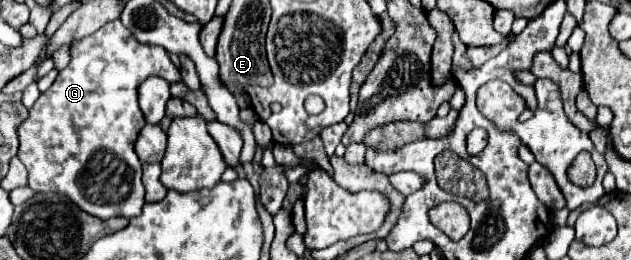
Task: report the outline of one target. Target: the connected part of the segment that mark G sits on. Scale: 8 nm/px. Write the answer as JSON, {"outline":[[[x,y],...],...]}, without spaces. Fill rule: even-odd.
{"outline":[[[120,19],[106,23],[92,35],[72,41],[70,55],[70,65],[58,73],[54,85],[34,103],[28,119],[18,127],[18,159],[28,169],[28,185],[36,193],[60,193],[100,219],[138,217],[144,207],[144,185],[142,163],[134,153],[134,141],[146,125],[138,105],[138,87],[150,75],[166,77],[170,83],[182,81],[180,71],[170,61],[166,49],[138,43]]]}

